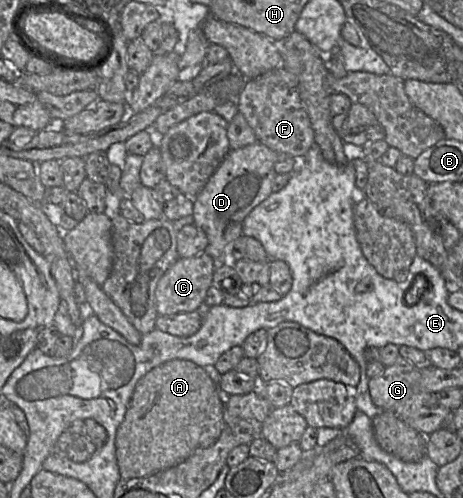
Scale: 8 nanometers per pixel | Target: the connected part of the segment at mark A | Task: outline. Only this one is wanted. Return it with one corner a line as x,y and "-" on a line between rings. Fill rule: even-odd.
169,360
146,373
136,384
125,417
116,433
116,458
121,479
153,475
213,445
224,428
223,396
212,378
211,368
204,368
190,360

